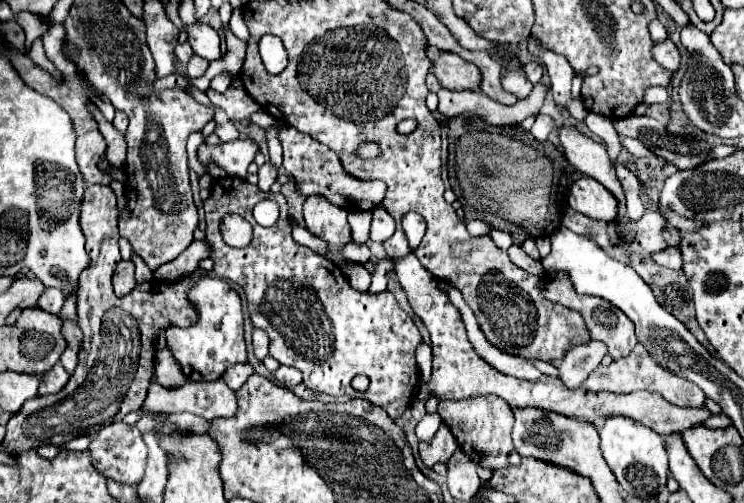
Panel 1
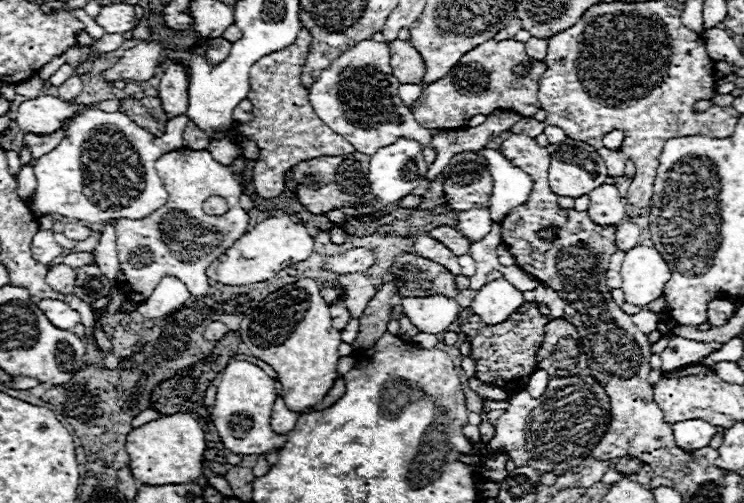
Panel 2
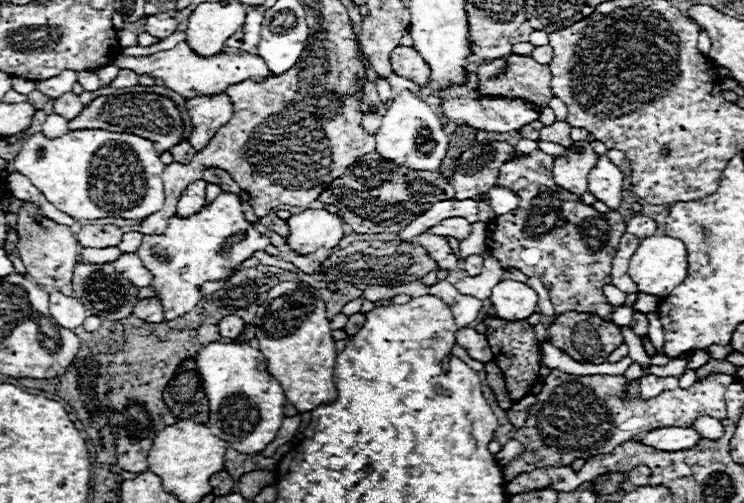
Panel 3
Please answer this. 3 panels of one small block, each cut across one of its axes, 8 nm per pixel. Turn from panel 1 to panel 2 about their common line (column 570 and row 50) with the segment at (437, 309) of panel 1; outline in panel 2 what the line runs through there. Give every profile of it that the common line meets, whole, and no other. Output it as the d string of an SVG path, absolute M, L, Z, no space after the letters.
M394 40L390 46L390 66L394 70L394 76L402 82L422 82L426 74L426 64L422 56L416 52L416 48L408 40Z

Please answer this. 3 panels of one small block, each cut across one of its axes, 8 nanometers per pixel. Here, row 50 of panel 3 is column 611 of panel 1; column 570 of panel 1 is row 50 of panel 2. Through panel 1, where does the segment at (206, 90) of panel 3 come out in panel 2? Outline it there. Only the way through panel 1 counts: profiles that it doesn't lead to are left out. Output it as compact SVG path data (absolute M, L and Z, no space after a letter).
M142 42L124 52L124 56L114 64L112 70L104 74L106 80L134 80L148 82L154 78L158 68L166 58L166 50L160 42Z

